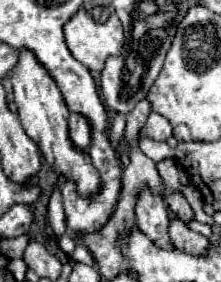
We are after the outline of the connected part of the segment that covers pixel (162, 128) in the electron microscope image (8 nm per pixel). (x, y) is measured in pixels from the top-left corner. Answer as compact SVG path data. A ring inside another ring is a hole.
M152 111L148 115L148 121L146 121L146 135L154 141L166 141L168 137L172 137L172 125L168 123L168 119L164 119L164 115Z

